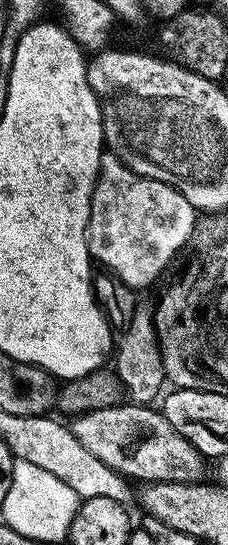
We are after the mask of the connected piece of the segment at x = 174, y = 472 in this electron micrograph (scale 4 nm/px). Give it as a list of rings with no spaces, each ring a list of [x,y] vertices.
[[[130,401],[112,409],[96,409],[77,416],[71,424],[74,436],[90,453],[100,458],[123,477],[135,475],[138,481],[199,482],[198,459],[200,452],[190,439],[186,439],[162,415],[161,410],[133,407]]]

